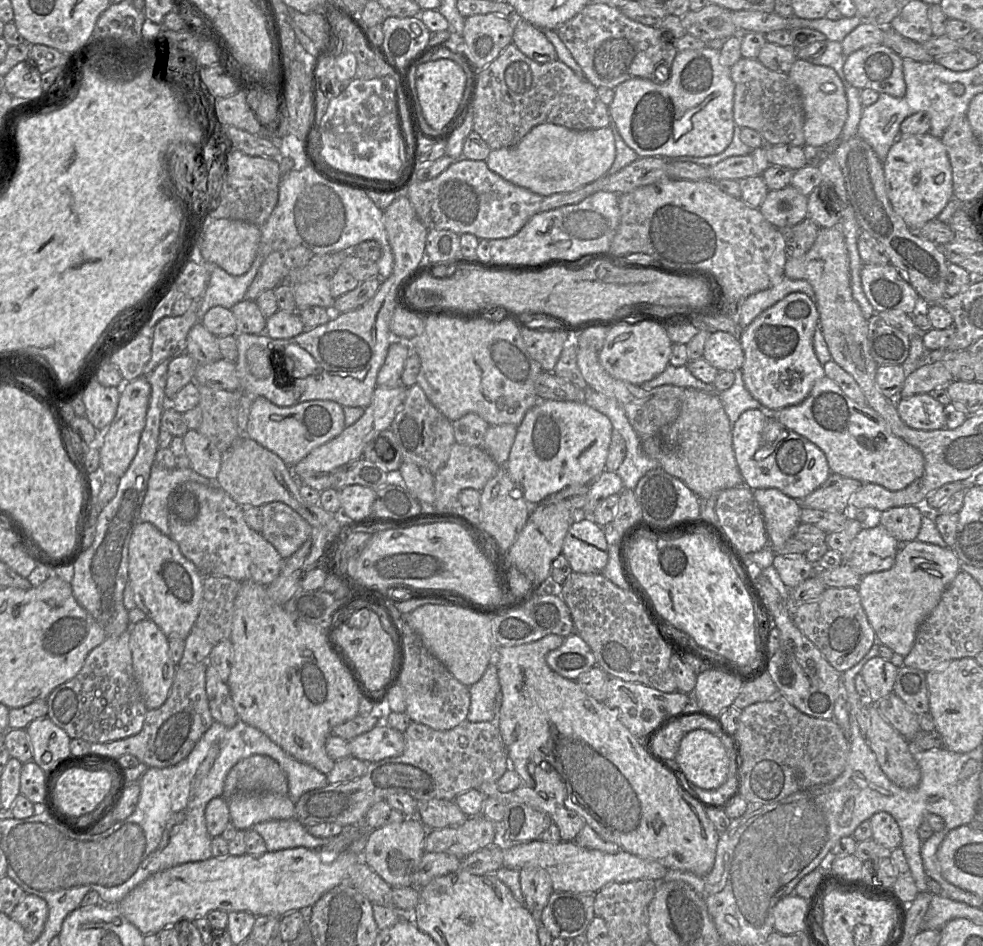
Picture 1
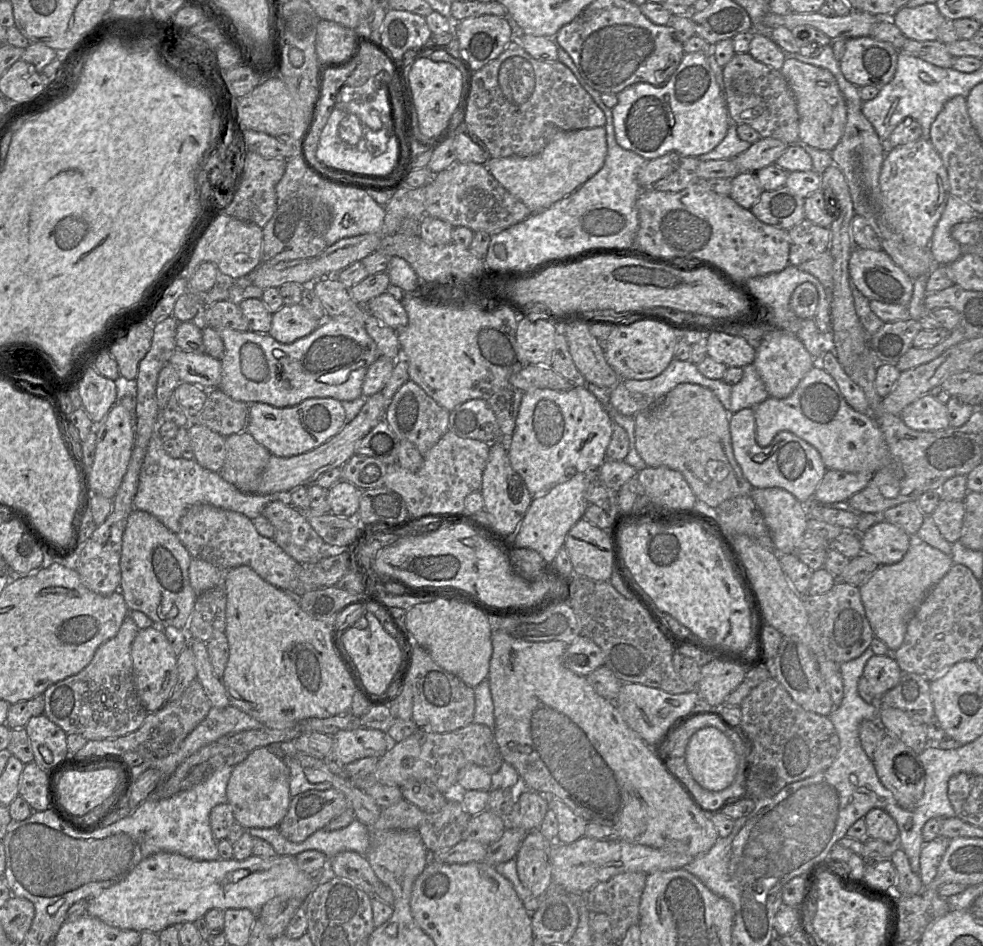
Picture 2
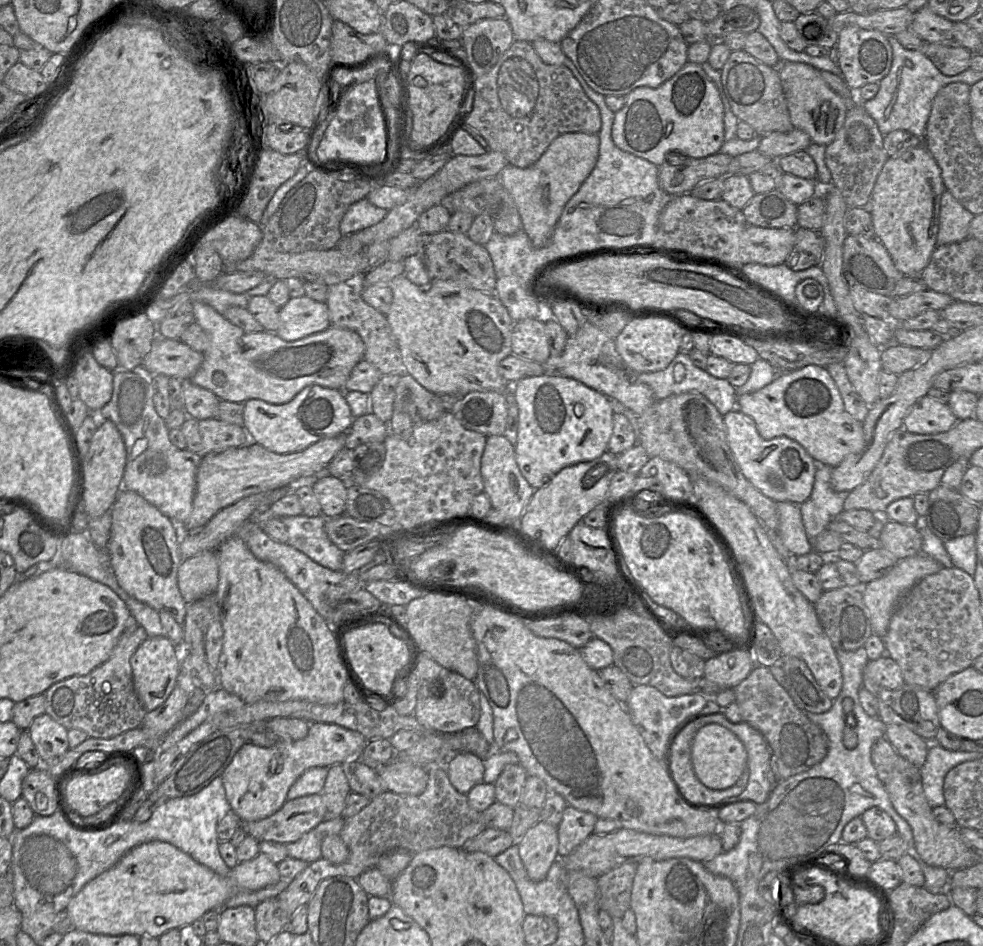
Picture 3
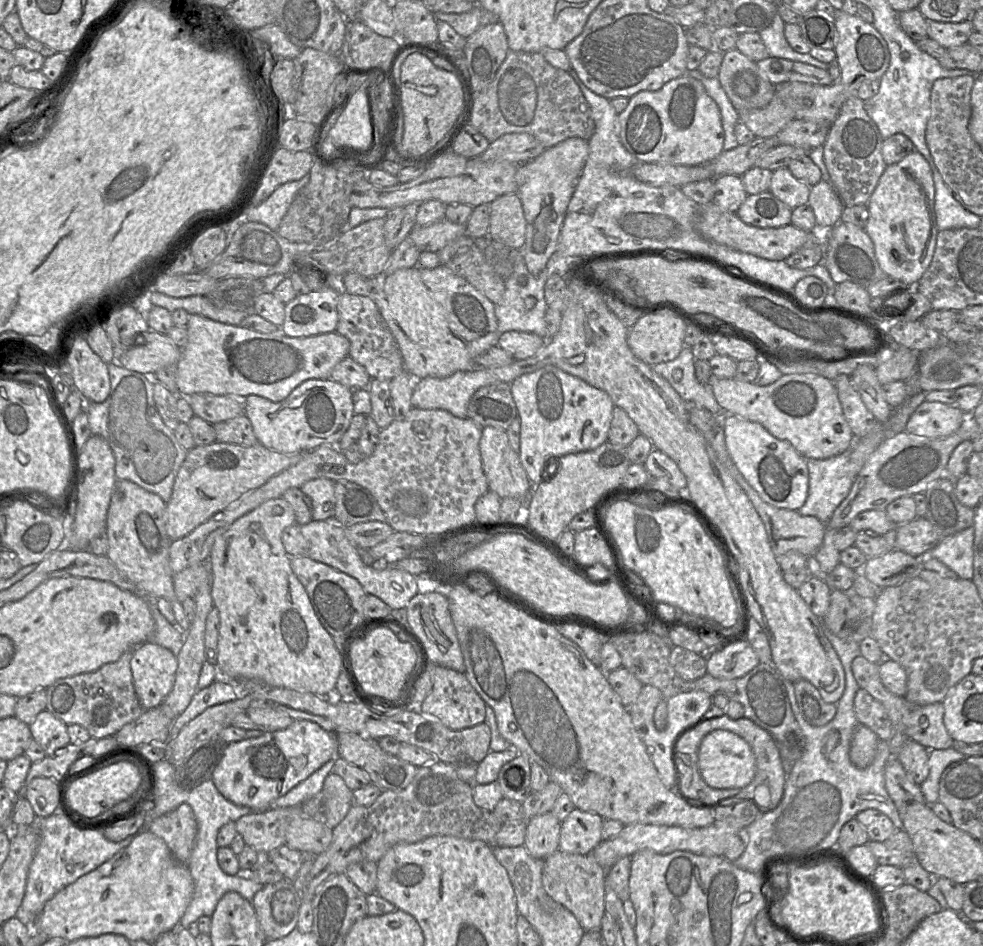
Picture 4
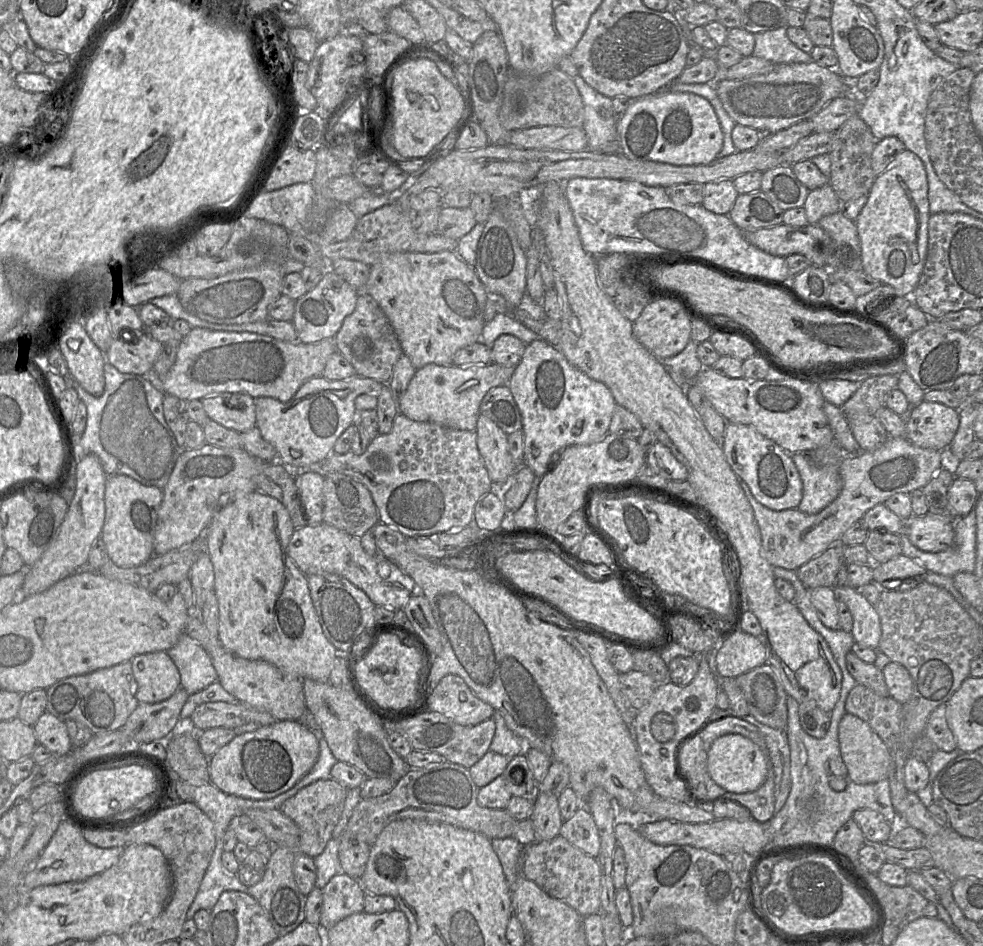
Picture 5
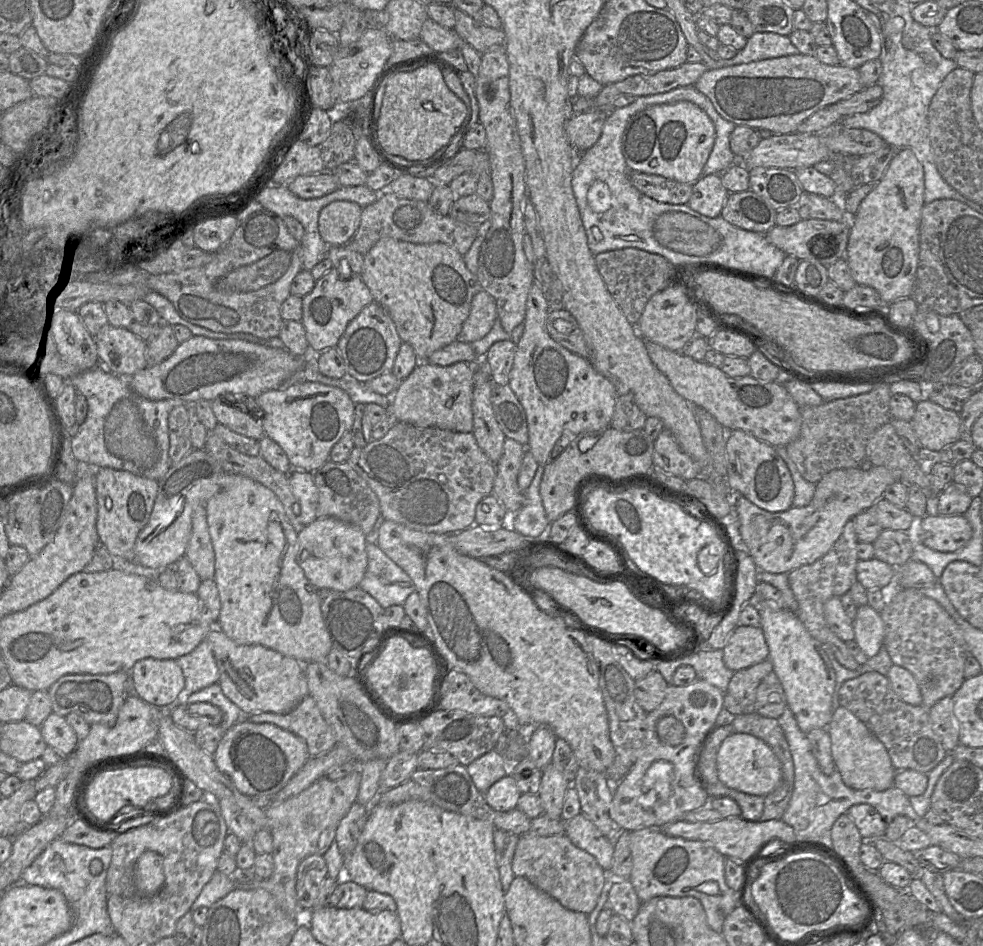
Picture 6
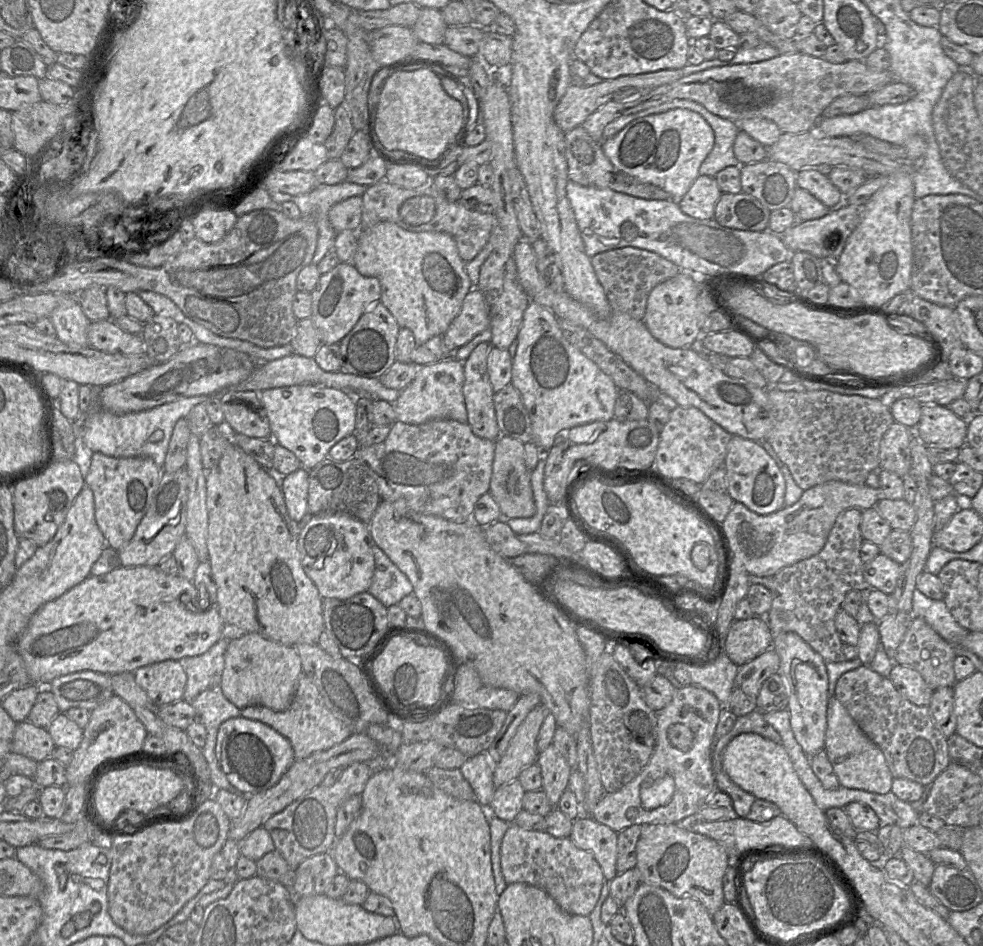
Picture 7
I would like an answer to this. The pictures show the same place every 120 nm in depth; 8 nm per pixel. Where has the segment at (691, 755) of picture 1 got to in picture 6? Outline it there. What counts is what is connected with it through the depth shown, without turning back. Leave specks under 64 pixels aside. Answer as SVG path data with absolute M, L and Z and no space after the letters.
M735 733L727 736L720 745L717 756L713 755L713 773L727 787L749 795L766 796L782 779L781 763L773 750L761 739L747 734Z

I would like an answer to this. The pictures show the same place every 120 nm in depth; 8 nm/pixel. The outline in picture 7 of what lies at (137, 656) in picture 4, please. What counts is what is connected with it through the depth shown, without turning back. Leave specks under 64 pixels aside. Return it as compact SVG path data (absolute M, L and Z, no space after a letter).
M176 660L140 667L134 672L136 683L156 706L163 706L183 699L187 675Z

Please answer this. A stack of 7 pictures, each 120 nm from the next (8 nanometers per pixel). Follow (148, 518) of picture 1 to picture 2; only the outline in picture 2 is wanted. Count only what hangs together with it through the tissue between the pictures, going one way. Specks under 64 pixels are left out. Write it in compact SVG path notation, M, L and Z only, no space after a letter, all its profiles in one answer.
M158 429L147 446L146 454L139 473L137 492L133 508L145 511L156 517L168 530L177 533L179 521L188 508L196 504L208 504L217 508L238 512L249 519L262 515L263 509L271 502L282 500L288 493L260 495L243 493L234 485L223 480L218 472L200 466L195 459L172 458L163 448Z

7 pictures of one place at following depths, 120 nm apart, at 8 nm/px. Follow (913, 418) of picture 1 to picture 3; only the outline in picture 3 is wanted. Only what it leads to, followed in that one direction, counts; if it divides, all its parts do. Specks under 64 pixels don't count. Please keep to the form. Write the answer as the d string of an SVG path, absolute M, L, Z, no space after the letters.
M925 395L909 410L903 428L913 434L938 434L950 430L958 421L948 404Z

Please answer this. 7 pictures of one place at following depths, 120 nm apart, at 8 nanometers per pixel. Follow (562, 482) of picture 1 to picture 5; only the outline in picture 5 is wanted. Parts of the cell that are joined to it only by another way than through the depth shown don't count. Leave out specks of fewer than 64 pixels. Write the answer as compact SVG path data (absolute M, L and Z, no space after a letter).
M541 338L526 345L507 385L522 418L524 465L528 466L537 477L543 477L548 472L548 461L553 453L573 445L596 443L609 433L616 406L611 391L603 383L589 378L573 367L557 347Z

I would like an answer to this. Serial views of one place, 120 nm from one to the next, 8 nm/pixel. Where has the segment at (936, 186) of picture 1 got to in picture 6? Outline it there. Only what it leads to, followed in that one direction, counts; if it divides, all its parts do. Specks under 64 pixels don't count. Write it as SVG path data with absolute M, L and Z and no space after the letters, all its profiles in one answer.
M896 148L896 154L882 178L860 203L855 215L849 219L850 233L845 259L850 273L858 285L875 289L886 304L912 297L919 259L919 228L924 206L924 171L910 148Z

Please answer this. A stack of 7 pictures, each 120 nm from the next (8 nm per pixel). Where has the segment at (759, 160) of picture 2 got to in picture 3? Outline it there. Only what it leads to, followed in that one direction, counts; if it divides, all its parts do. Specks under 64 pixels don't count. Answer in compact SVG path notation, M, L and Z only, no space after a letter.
M796 128L787 132L772 132L759 137L757 151L774 161L797 151L806 151L812 143L807 133Z

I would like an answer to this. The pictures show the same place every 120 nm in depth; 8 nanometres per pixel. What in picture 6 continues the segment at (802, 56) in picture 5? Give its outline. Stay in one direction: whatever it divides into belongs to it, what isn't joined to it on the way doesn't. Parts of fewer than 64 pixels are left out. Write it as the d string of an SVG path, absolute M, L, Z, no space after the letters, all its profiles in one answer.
M755 32L733 58L719 59L718 66L745 64L799 53L788 36L773 32Z

